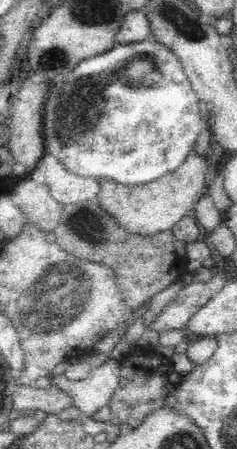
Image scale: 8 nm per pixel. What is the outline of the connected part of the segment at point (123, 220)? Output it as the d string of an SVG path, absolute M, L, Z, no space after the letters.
M194 151L174 173L166 174L154 182L140 184L138 188L126 188L113 180L100 180L100 206L115 218L115 222L128 233L134 235L158 235L165 231L173 231L173 227L186 214L193 214L195 204L208 194L205 174L208 169L205 156L197 156Z

